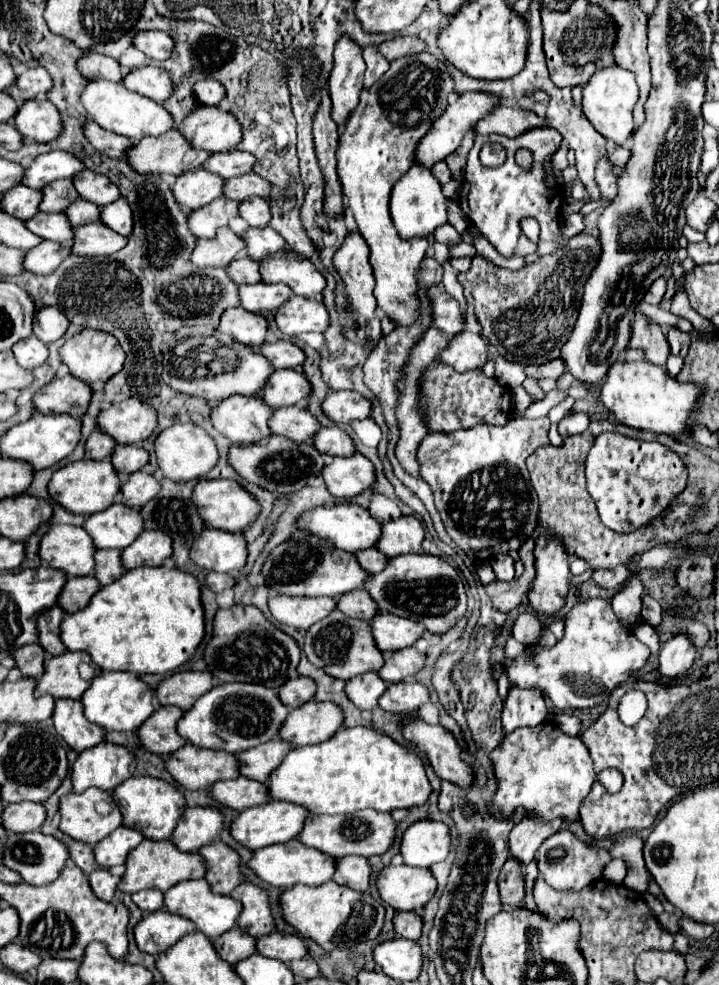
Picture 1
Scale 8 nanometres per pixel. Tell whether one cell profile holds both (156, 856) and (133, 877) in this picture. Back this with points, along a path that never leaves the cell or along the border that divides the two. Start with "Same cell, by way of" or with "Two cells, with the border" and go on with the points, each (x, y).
Same cell, by way of (134, 872)

